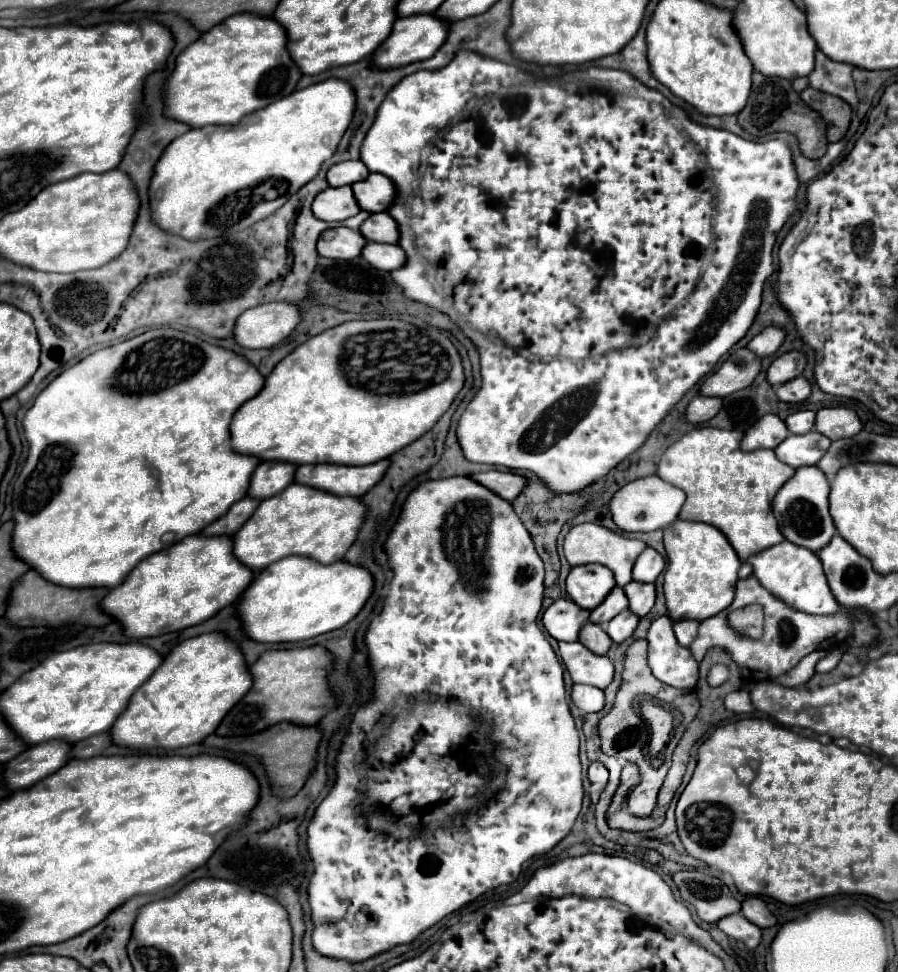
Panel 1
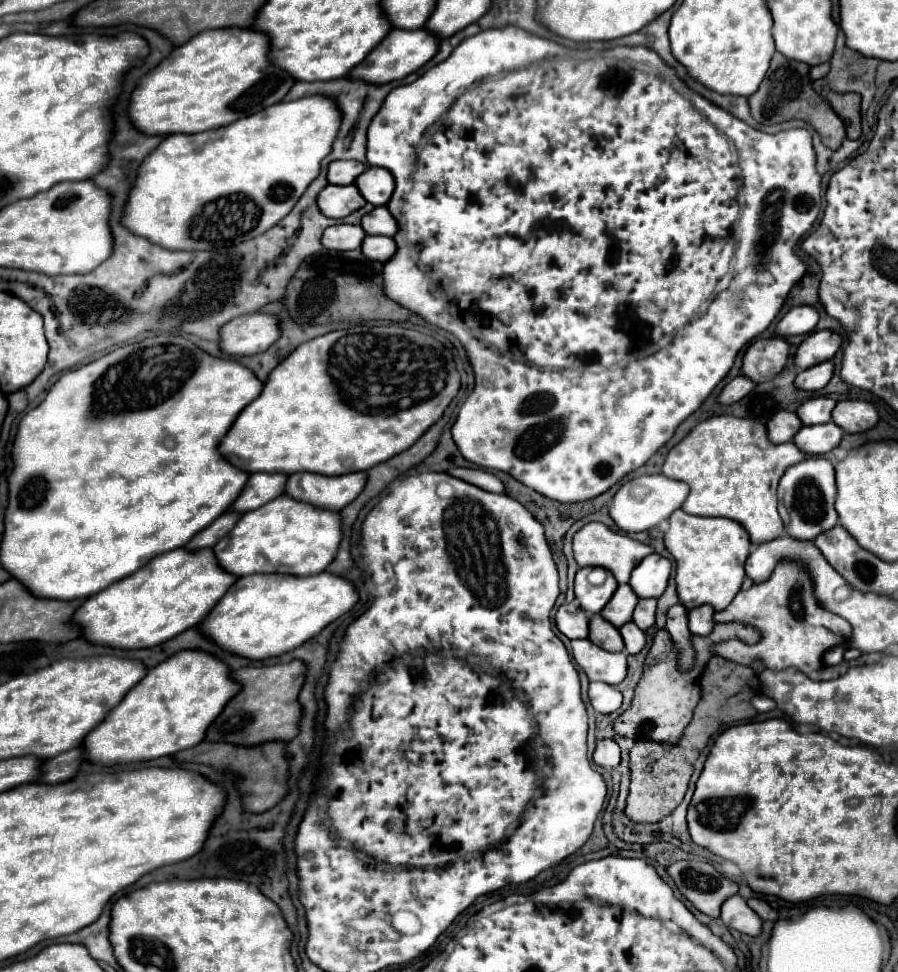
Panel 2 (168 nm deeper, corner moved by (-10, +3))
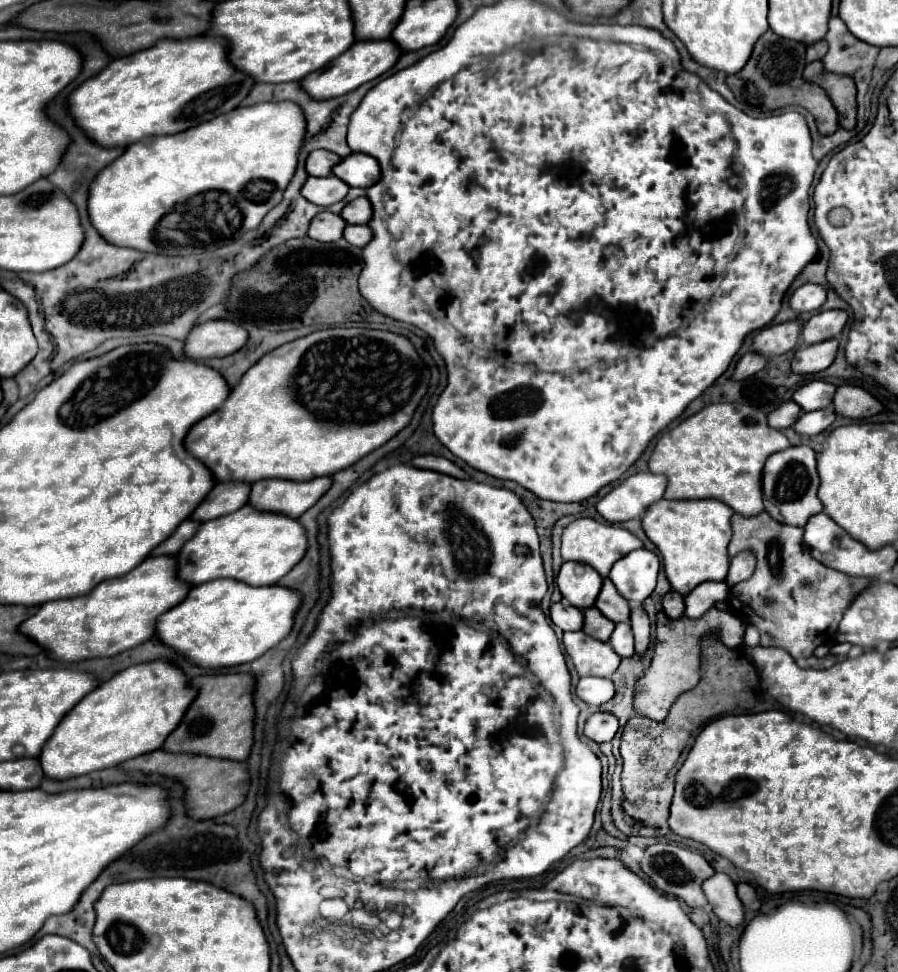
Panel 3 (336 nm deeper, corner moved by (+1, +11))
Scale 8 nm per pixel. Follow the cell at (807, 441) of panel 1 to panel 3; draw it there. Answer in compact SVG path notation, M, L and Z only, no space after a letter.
M820 409L820 411L810 411L802 413L798 421L794 423L794 431L804 435L804 437L816 437L822 431L826 431L832 421L836 419L836 413L832 409Z

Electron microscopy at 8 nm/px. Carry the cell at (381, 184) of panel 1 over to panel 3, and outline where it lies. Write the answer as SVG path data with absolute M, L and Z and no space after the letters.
M352 153L342 163L338 163L332 173L340 177L344 183L350 187L360 187L368 189L370 185L380 181L380 165L374 157L364 155L364 153Z

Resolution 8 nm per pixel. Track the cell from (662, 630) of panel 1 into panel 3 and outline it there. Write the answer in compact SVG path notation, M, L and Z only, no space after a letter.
M674 591L666 593L666 597L662 599L662 609L664 609L666 617L670 617L670 619L682 617L682 613L684 613L684 597L674 593Z

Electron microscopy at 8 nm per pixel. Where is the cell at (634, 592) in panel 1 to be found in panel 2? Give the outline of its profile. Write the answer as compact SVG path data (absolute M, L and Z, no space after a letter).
M645 599L645 601L637 603L633 621L637 623L637 627L641 631L647 631L649 627L653 627L653 623L655 623L655 607L657 607L657 599Z

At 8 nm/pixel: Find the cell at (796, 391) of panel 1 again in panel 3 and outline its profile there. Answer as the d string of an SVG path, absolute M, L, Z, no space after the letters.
M838 339L822 341L818 345L802 345L794 355L792 371L798 375L810 375L810 373L824 371L834 361L836 349L838 349Z

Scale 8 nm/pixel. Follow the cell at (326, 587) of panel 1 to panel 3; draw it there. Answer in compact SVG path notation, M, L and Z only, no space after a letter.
M208 581L190 589L180 605L164 613L158 619L156 633L166 645L182 651L200 667L234 667L262 657L288 637L302 597L302 591L280 585L250 589L250 585L238 585L238 581Z

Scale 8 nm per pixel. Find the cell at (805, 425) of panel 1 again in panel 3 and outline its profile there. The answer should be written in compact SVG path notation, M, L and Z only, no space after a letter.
M810 381L802 387L798 387L792 395L792 399L804 409L804 411L818 411L818 409L826 409L832 403L836 387L832 383L826 381Z

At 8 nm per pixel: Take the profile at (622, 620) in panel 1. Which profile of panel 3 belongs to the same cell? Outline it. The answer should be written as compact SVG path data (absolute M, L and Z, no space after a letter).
M616 623L610 643L620 657L630 657L634 653L634 637L632 637L630 623Z

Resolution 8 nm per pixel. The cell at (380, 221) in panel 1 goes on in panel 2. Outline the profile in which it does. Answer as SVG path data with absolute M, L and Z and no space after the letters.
M375 207L371 213L363 215L361 227L367 235L389 235L393 237L397 233L397 221L393 221L393 215L387 207Z

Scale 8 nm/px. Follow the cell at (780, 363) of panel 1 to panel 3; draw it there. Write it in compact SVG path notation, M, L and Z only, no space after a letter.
M822 311L812 315L804 329L802 329L802 343L804 345L814 345L822 343L826 339L834 339L840 335L848 321L848 315L844 311Z

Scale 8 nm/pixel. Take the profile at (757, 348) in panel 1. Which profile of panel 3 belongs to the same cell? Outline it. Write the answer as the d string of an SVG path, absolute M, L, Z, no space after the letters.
M806 283L792 293L788 303L790 303L790 309L794 309L796 313L808 313L808 311L820 309L824 301L826 301L826 289L822 285Z

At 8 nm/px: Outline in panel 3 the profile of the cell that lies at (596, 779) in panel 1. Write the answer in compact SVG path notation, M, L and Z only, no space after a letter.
M594 713L588 717L584 735L596 743L608 743L618 731L618 719L612 713Z

